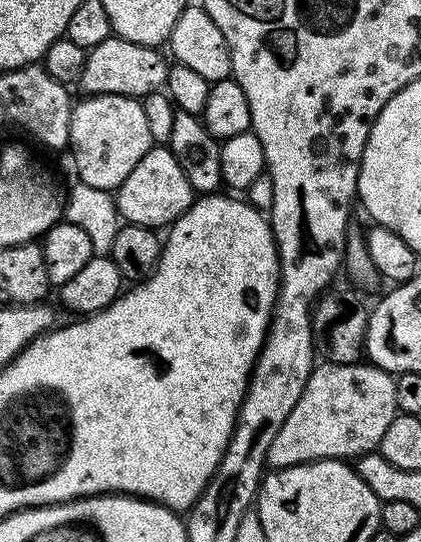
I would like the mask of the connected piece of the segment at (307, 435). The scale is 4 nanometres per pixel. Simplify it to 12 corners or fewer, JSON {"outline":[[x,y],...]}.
{"outline":[[314,366],[270,468],[376,452],[398,415],[394,376]]}

